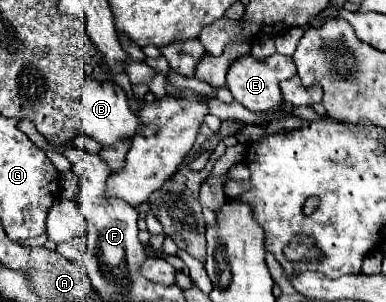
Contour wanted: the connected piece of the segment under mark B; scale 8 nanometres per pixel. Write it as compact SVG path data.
M89 76L83 78L81 88L83 88L83 96L81 96L81 106L79 106L77 114L83 122L83 132L87 136L95 138L101 146L113 146L115 142L123 142L123 140L133 138L133 134L137 132L141 122L139 122L139 116L131 112L129 100L127 100L127 94L123 92L123 88L119 88L111 80L97 82Z

